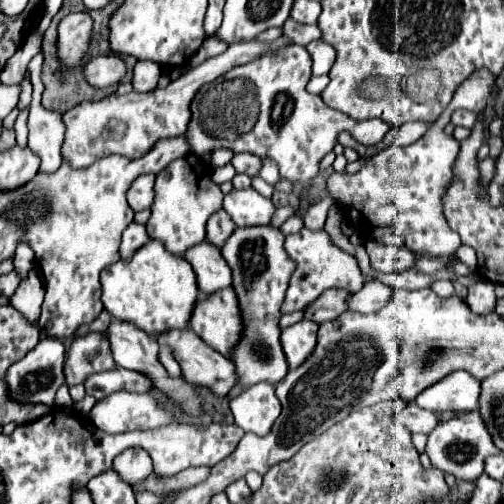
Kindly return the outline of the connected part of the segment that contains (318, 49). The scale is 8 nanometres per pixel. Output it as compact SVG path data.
M313 41L307 45L307 51L313 59L313 75L327 75L335 63L335 49L327 43Z

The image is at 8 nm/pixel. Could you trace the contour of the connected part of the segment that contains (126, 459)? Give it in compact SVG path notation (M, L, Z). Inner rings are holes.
M131 447L131 449L125 449L123 453L119 453L114 458L112 466L121 475L121 479L129 485L139 483L153 473L149 453L139 447Z

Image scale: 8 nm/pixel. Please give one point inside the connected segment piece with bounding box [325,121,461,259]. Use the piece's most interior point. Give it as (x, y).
(401, 187)

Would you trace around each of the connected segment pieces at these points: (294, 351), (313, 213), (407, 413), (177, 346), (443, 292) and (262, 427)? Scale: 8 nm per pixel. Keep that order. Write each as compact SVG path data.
M303 319L281 331L281 345L287 355L289 369L295 369L295 365L301 365L311 355L317 345L317 329L317 323Z
M327 197L327 199L321 199L321 201L309 205L305 213L295 211L295 215L301 215L301 219L305 221L305 227L309 227L309 229L323 229L325 217L327 217L327 211L329 211L331 203L333 201Z
M409 401L401 411L397 411L393 419L399 421L401 425L407 425L411 433L431 433L439 423L435 413L427 409L419 409L413 401Z
M191 327L181 329L181 331L179 331L179 329L173 329L171 333L163 333L163 335L157 337L157 341L175 349L175 357L177 357L177 361L179 361L179 365L181 365L183 377L185 377L189 383L207 387L207 389L211 389L213 395L217 395L217 397L229 397L231 391L237 387L239 375L237 375L237 371L235 371L235 363L233 363L231 359L223 357L219 351L211 349L201 337L197 337L197 335L193 333Z
M443 279L443 281L433 281L431 283L431 289L439 295L439 297L449 297L449 295L453 295L453 283L449 281L449 279Z
M257 383L243 389L237 397L231 399L231 411L235 417L235 425L239 425L243 431L267 435L281 413L275 385Z

